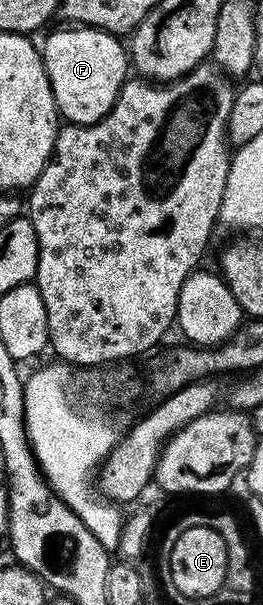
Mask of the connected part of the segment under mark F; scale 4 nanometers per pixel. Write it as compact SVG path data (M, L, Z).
M64 27L56 29L42 44L44 70L50 79L50 87L54 91L56 108L65 122L73 125L93 125L101 121L114 107L120 98L120 88L130 77L130 53L119 36L108 33L105 29L89 29L87 27Z

